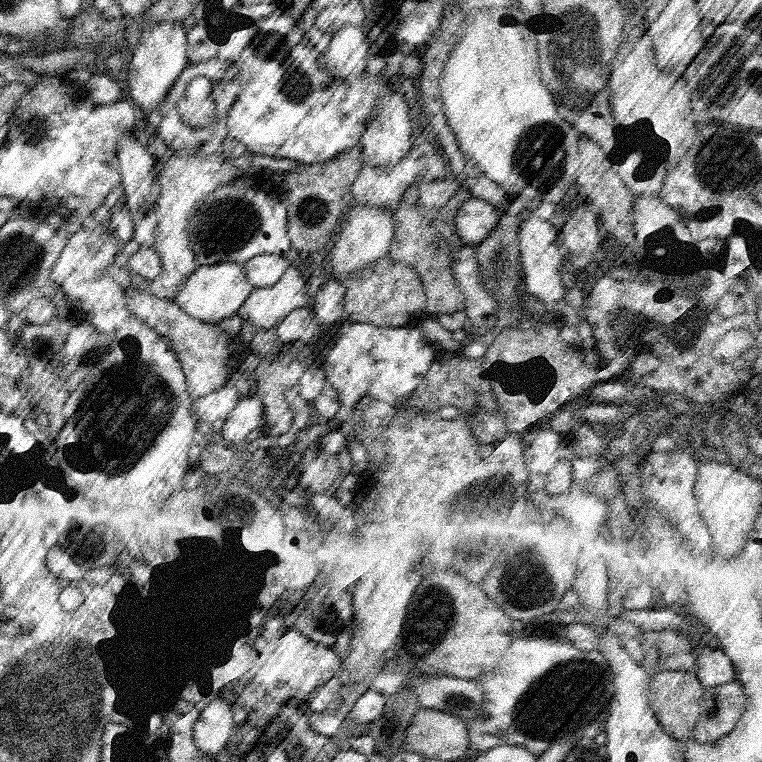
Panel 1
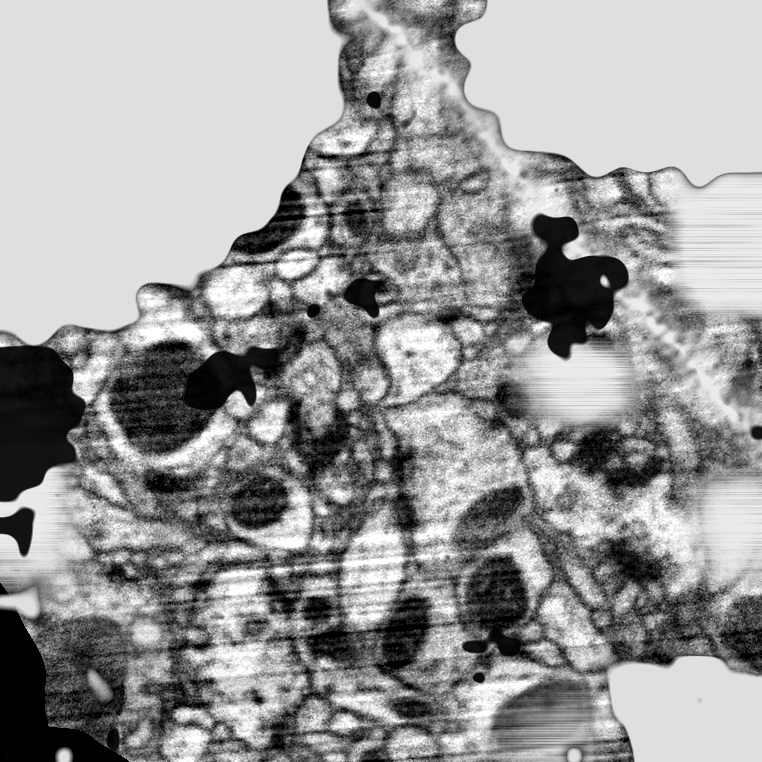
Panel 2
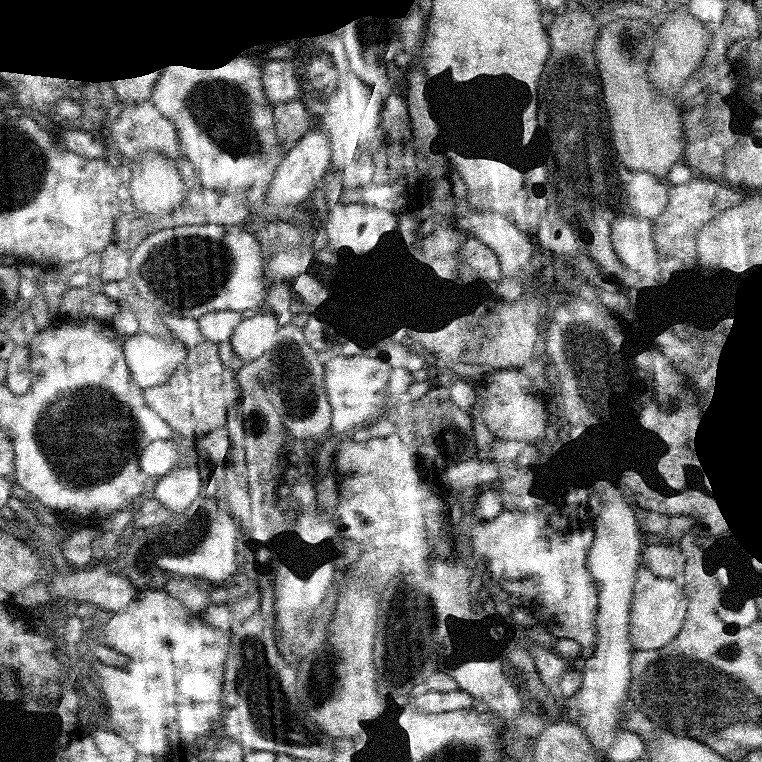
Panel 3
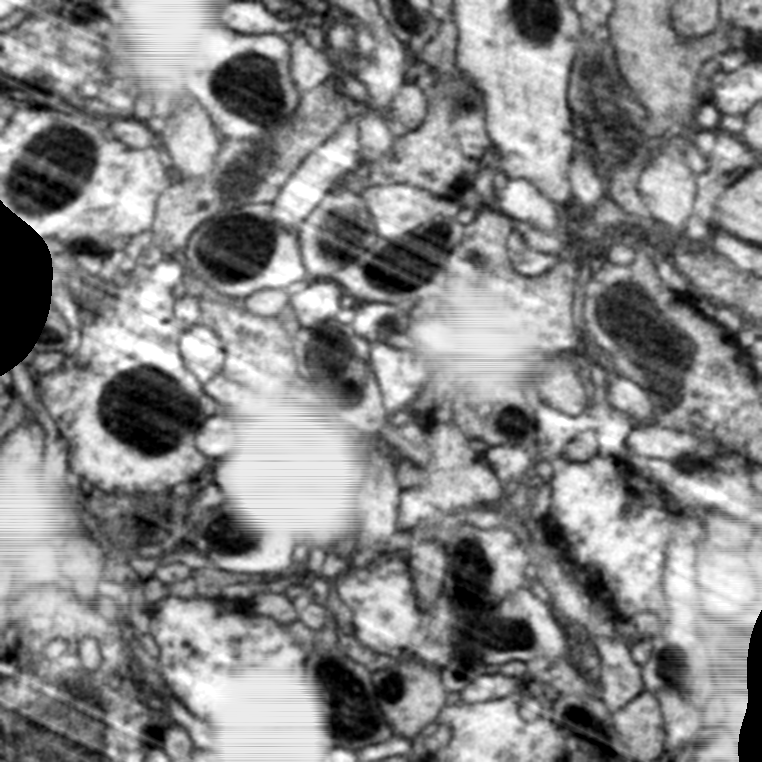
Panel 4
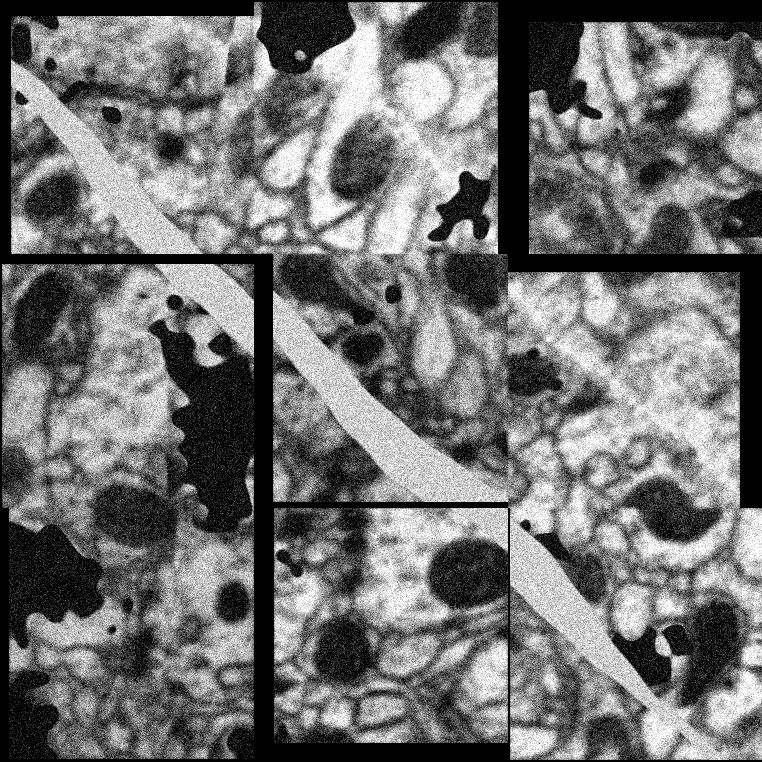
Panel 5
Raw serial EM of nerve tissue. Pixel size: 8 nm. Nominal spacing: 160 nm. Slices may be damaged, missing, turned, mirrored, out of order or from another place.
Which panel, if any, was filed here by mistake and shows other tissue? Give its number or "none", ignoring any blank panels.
none

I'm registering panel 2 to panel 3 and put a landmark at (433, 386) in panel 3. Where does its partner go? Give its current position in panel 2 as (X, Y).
(497, 337)

